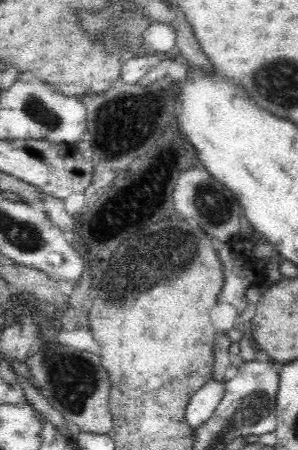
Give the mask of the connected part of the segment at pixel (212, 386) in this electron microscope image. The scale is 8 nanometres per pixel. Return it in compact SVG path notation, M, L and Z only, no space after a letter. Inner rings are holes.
M211 380L203 384L190 396L190 400L186 404L184 410L186 422L193 429L204 424L212 416L222 394L224 394L224 382Z

